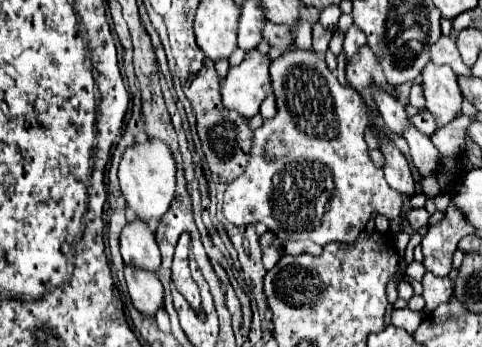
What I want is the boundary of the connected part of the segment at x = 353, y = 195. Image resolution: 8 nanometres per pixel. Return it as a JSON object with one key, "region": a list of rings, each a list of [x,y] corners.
{"region":[[[290,45],[278,59],[270,63],[270,77],[276,97],[276,115],[264,119],[262,127],[254,131],[250,163],[224,193],[224,217],[232,225],[264,223],[280,239],[310,239],[318,245],[354,243],[372,215],[386,215],[388,219],[396,219],[406,195],[390,189],[382,169],[378,169],[368,157],[368,145],[364,141],[368,115],[358,91],[340,85],[324,59],[320,59],[314,51],[300,49],[298,45]]]}

